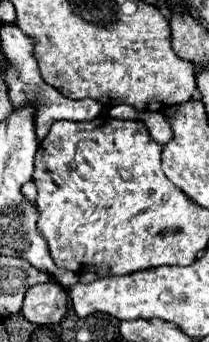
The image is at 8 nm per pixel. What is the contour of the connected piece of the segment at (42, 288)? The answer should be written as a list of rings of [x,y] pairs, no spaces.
[[[40,283],[26,291],[22,315],[36,325],[60,323],[68,311],[68,293],[56,283]]]

